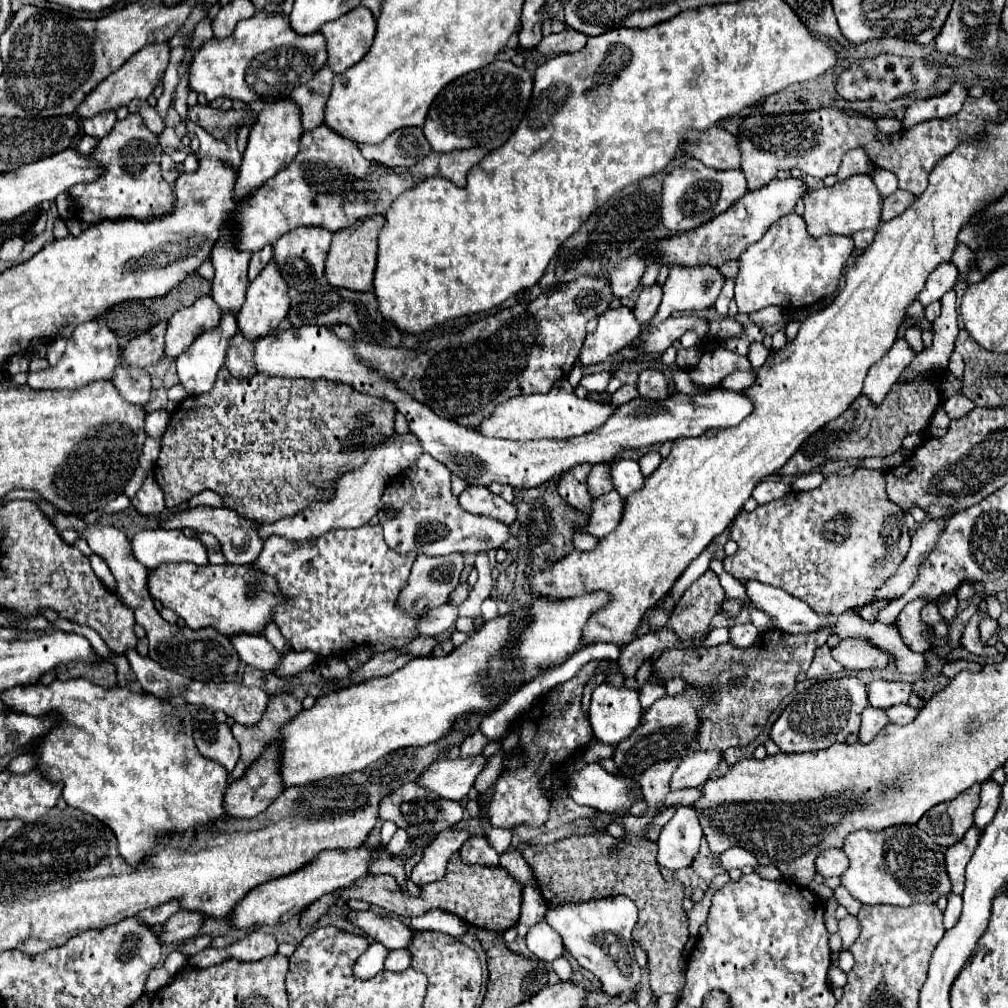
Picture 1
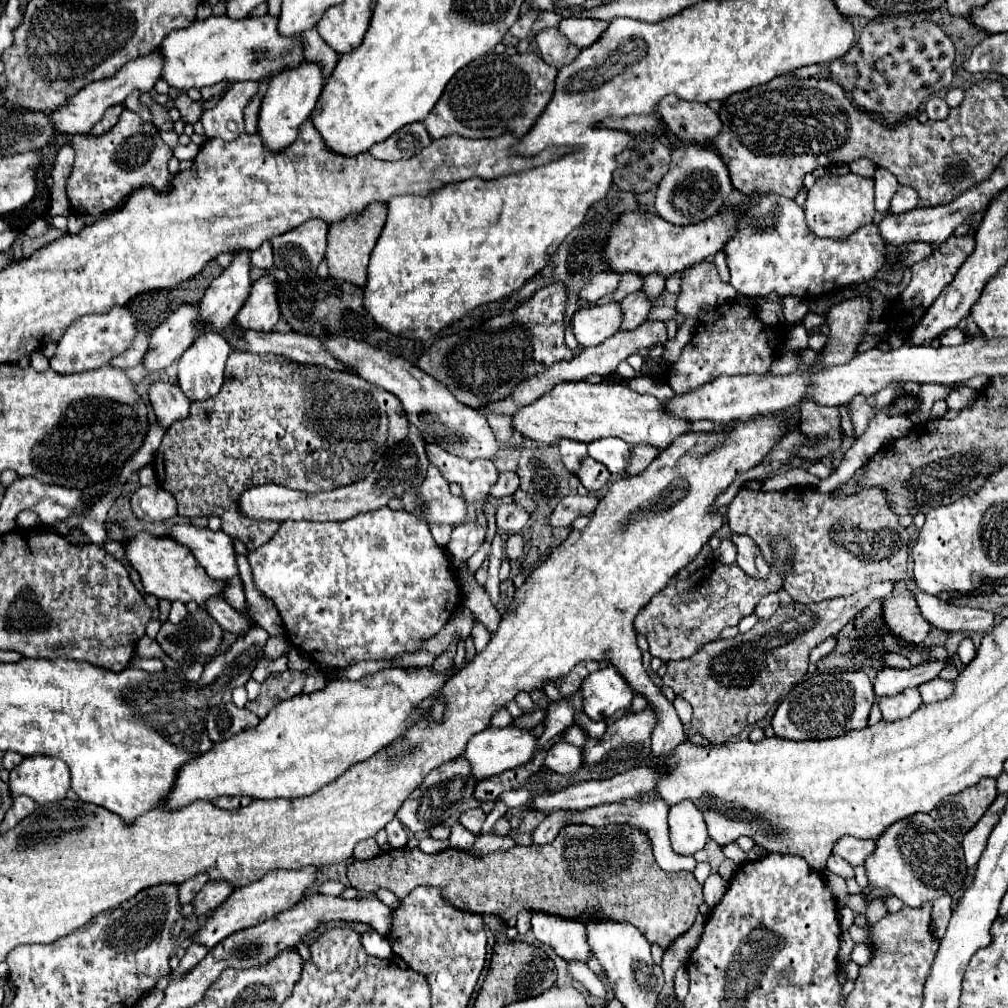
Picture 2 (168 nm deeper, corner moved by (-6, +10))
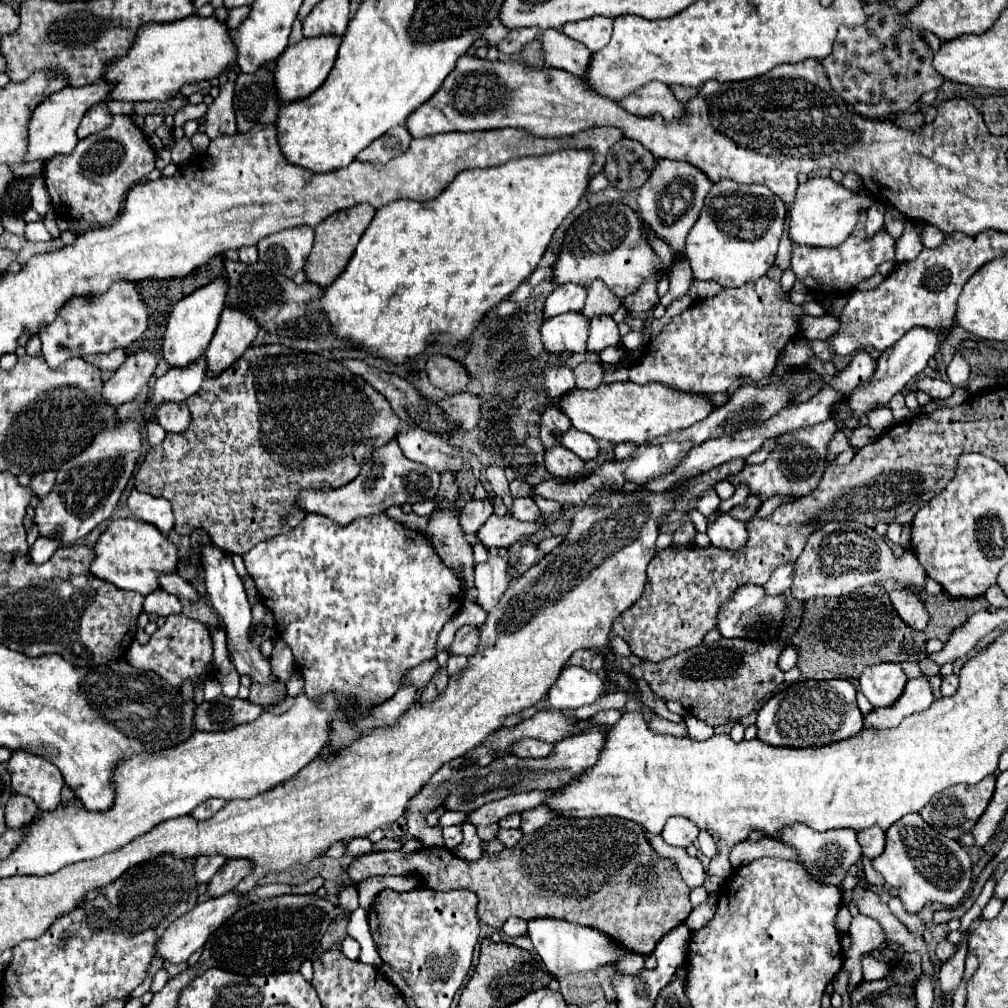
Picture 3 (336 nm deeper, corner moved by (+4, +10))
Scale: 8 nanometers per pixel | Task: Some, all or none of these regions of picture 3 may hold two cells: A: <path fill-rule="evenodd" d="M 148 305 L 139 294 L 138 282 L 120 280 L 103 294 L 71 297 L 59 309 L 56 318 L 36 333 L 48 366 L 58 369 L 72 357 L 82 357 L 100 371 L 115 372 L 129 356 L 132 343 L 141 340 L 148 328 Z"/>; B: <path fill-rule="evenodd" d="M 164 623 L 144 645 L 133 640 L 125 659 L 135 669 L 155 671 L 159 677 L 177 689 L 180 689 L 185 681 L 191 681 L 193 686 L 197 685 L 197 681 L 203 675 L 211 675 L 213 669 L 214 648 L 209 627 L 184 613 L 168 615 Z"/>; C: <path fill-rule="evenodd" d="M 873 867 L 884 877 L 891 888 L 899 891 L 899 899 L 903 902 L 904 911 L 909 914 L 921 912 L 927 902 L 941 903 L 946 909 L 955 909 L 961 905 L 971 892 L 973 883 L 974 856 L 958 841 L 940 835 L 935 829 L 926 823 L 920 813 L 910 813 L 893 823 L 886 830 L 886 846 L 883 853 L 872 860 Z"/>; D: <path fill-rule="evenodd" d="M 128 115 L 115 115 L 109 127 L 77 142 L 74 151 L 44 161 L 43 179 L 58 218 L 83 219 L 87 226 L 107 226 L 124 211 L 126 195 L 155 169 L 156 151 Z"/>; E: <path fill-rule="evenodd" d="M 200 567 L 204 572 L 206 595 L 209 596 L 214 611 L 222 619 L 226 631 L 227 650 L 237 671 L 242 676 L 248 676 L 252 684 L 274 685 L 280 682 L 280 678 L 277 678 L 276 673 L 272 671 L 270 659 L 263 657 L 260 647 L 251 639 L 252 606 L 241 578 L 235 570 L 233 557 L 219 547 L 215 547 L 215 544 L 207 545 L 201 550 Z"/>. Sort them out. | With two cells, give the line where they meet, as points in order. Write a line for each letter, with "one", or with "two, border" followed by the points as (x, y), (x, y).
A: two, border (126, 350), (117, 347), (108, 352), (92, 353), (82, 358)
B: one
C: one
D: one
E: one

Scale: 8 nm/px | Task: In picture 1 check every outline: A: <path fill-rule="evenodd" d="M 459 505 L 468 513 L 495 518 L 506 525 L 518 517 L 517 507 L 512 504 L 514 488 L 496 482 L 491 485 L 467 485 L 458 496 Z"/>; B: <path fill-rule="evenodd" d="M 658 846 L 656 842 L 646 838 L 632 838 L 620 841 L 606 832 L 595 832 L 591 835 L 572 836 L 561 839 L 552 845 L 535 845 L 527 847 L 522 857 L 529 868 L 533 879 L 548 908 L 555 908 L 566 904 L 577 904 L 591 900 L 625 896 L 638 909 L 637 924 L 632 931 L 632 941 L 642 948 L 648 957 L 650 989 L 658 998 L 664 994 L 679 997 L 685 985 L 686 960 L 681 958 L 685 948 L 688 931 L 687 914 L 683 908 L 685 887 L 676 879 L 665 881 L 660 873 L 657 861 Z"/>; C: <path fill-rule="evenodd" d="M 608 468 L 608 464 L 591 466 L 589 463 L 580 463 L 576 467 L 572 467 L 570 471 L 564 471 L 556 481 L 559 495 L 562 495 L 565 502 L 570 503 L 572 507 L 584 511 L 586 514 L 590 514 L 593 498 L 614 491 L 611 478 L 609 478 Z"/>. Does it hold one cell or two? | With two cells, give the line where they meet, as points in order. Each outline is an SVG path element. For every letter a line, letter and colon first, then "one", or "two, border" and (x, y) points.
A: two, border (488, 486), (490, 490), (511, 503)
B: one
C: two, border (592, 466), (586, 475), (586, 486), (588, 492), (594, 497)

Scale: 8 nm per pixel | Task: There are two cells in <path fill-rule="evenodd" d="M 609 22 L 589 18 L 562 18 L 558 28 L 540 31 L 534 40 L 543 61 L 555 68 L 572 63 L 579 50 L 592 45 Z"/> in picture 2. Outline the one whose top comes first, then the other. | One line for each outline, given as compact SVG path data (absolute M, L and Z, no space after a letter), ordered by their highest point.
M562 18L558 30L571 45L580 49L589 47L606 31L609 22L589 18Z
M558 28L540 31L534 40L540 50L542 60L555 68L572 63L580 50L576 45L571 45Z

